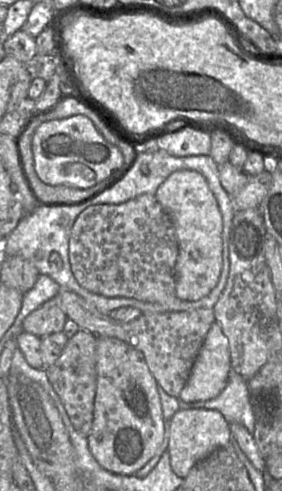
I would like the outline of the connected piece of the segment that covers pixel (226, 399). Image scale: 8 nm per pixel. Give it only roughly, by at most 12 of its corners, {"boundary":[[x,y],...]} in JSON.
{"boundary":[[232,368],[215,398],[184,402],[179,409],[219,411],[251,433],[255,416],[248,380]]}

